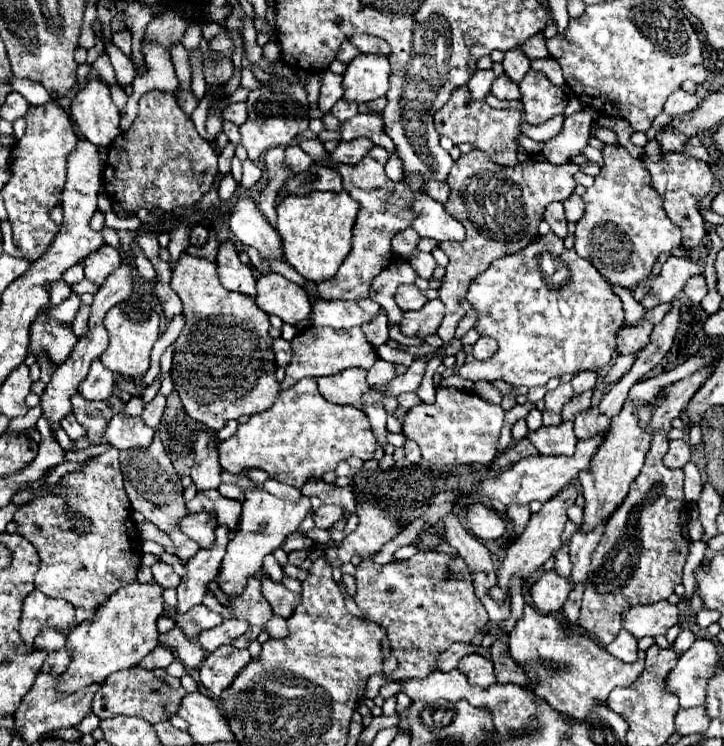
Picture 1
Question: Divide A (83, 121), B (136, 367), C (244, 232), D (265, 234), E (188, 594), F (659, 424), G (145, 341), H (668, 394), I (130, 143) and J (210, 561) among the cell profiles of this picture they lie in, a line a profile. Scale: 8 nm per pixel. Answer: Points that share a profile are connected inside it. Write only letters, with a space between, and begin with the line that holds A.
A
B G
C D
E J
F H
I

